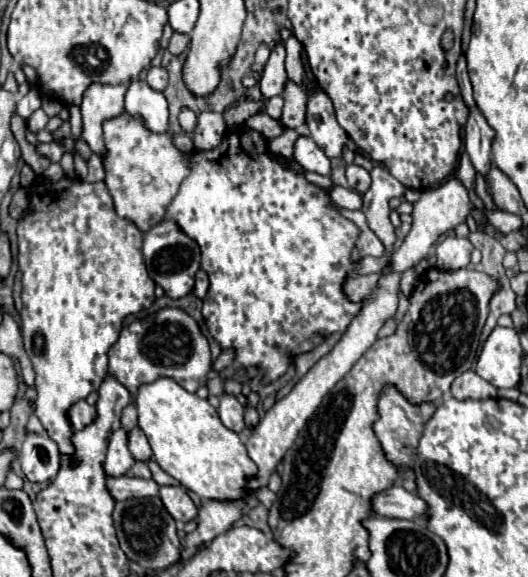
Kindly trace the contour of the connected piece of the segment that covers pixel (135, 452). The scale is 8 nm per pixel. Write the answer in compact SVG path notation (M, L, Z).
M138 426L128 430L128 448L130 448L130 454L134 456L134 460L144 460L146 462L152 456L150 444L148 444L144 432Z

